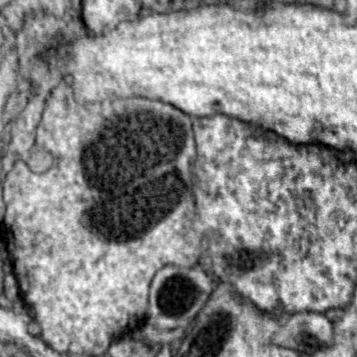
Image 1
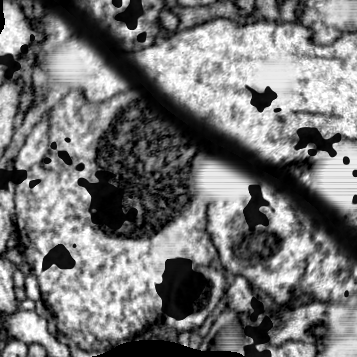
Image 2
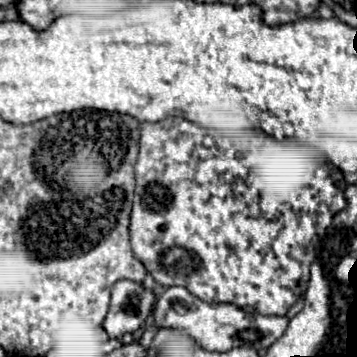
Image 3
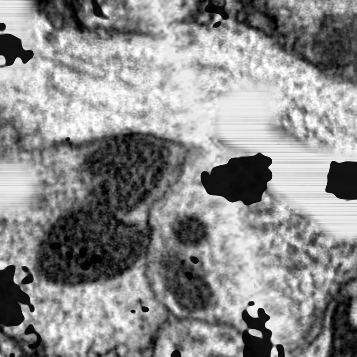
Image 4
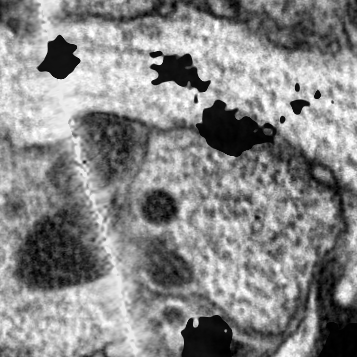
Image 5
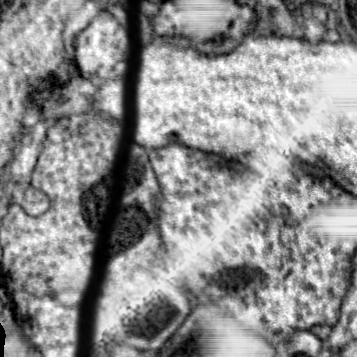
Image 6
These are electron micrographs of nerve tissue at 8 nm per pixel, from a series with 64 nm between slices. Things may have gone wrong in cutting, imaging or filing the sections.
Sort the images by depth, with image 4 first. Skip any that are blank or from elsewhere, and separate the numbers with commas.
4, 5, 3, 2, 1, 6

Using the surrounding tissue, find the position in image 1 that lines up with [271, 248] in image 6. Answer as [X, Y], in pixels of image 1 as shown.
[290, 230]

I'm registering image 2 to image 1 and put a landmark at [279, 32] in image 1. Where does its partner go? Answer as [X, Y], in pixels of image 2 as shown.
[259, 53]

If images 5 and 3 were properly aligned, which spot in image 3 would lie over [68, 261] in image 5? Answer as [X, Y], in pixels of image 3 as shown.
[61, 238]

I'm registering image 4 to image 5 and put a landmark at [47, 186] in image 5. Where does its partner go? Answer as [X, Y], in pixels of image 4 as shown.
[73, 181]

